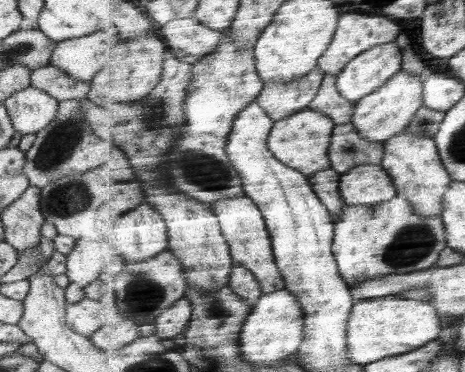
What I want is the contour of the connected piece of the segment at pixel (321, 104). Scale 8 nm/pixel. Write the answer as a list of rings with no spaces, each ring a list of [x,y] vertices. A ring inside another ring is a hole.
[[[327,74],[321,92],[310,105],[313,110],[321,111],[334,118],[337,125],[352,123],[357,103],[350,101],[338,89],[338,75]]]

